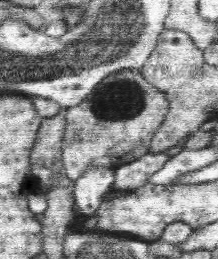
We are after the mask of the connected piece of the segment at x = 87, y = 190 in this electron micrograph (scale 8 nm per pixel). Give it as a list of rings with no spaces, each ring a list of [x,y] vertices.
[[[94,167],[75,180],[74,204],[81,214],[95,214],[102,205],[103,197],[113,191],[115,170]]]

